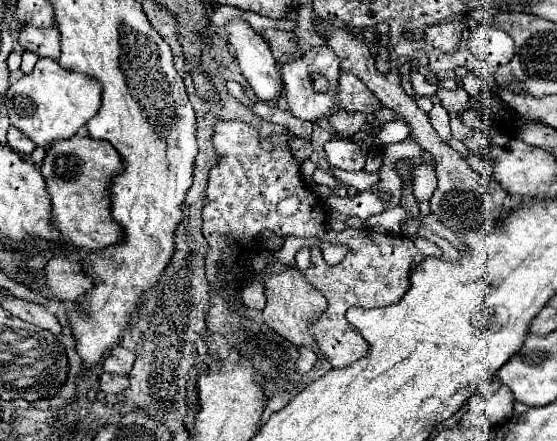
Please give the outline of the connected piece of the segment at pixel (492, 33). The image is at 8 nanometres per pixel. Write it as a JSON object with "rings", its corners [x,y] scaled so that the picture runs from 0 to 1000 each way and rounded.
{"rings":[[[856,61],[853,75],[842,84],[842,111],[860,134],[874,138],[885,152],[910,147],[921,129],[921,88],[889,61]]]}

